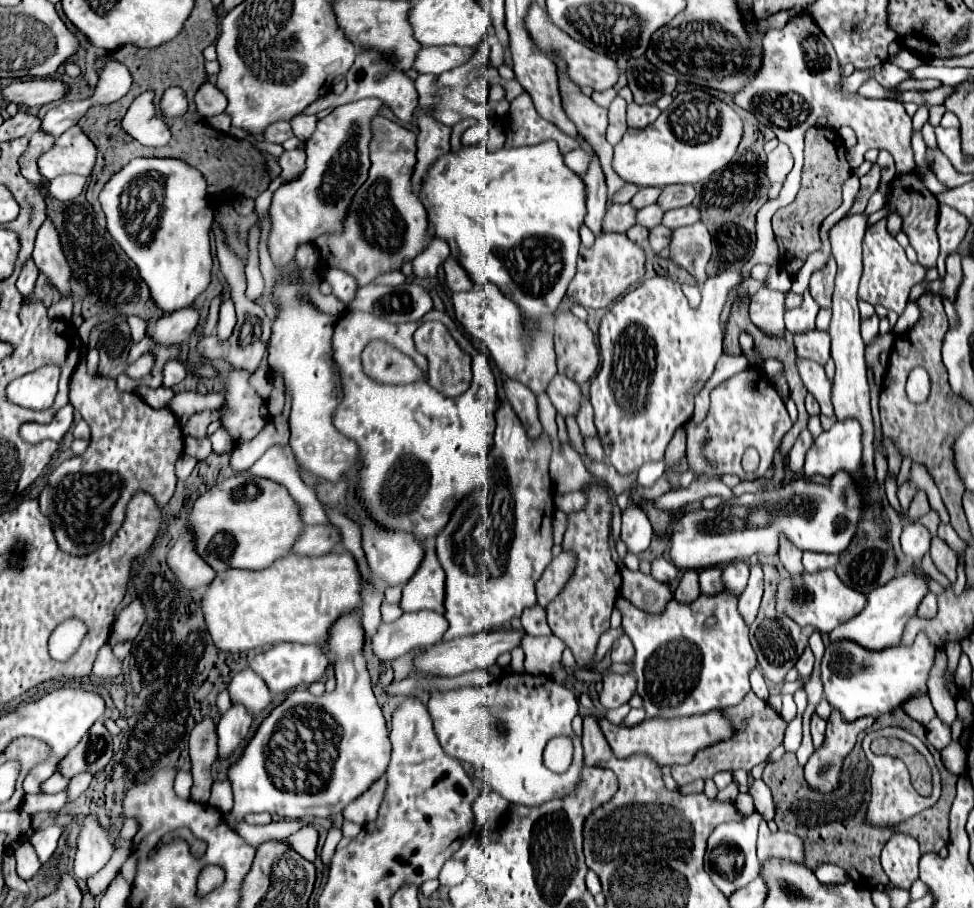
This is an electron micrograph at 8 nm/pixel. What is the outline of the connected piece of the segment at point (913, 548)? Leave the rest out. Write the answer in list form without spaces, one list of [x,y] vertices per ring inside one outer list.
[[[905,523],[903,525],[901,547],[909,559],[919,561],[925,553],[929,553],[929,543],[931,543],[931,535],[929,535],[927,527],[923,527],[921,523]]]

